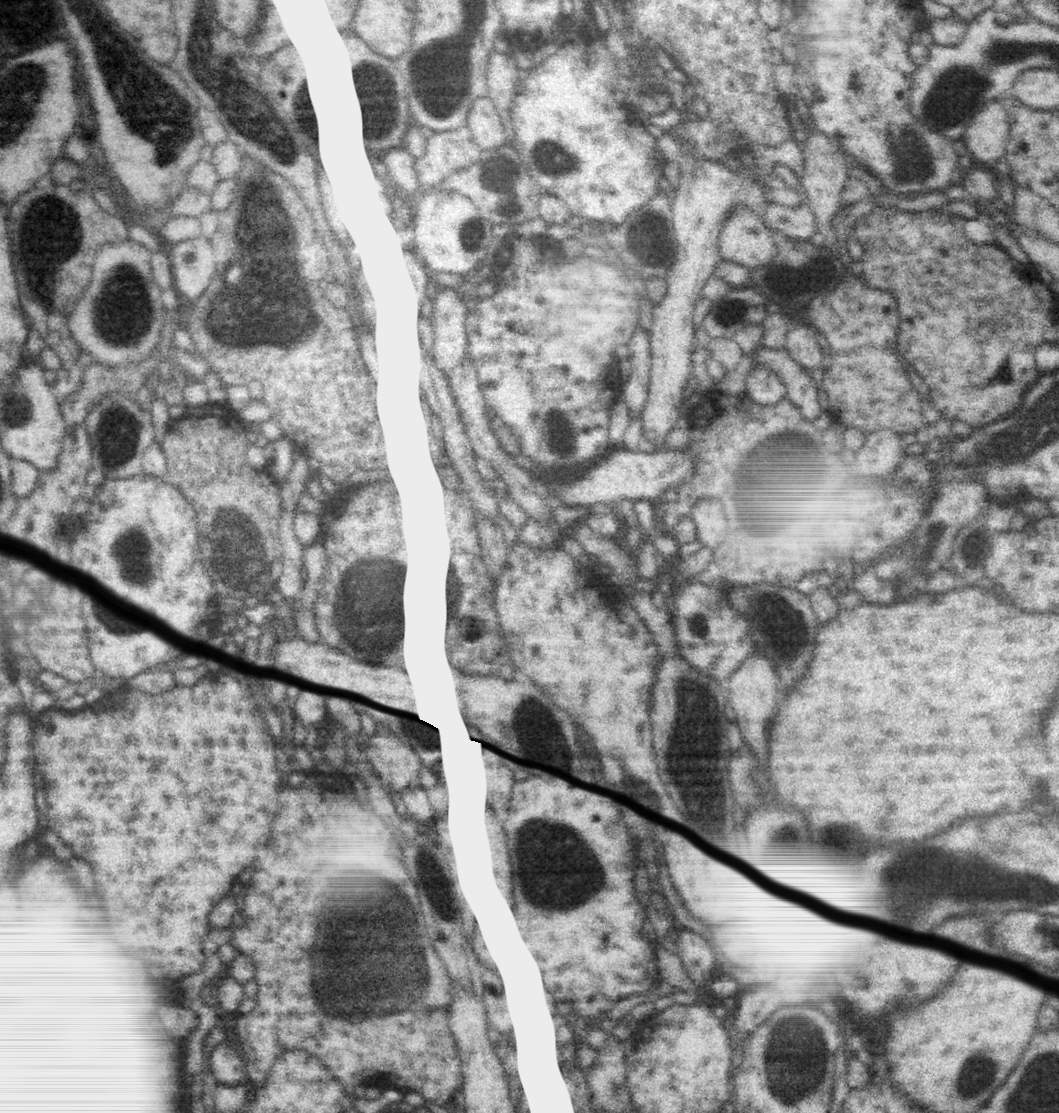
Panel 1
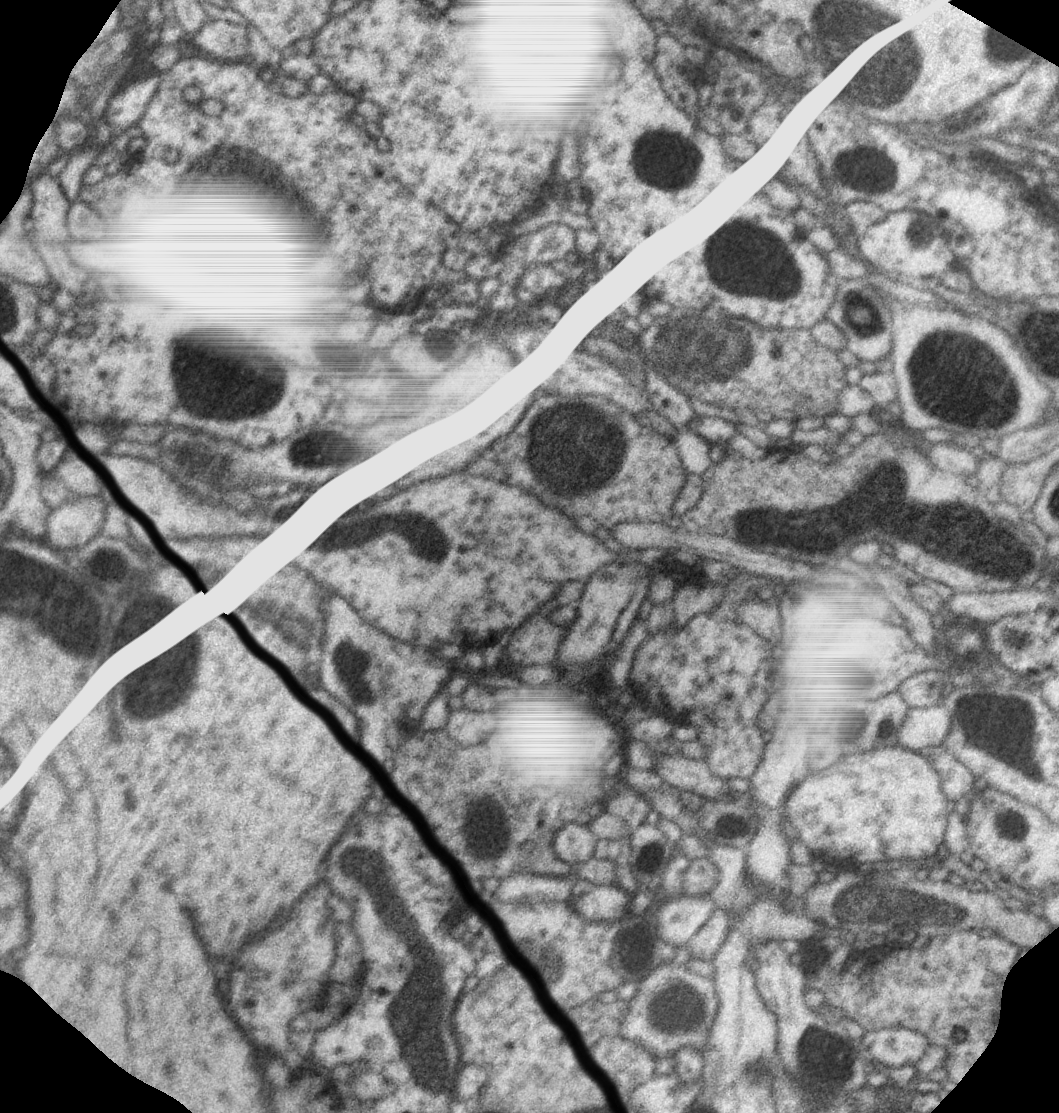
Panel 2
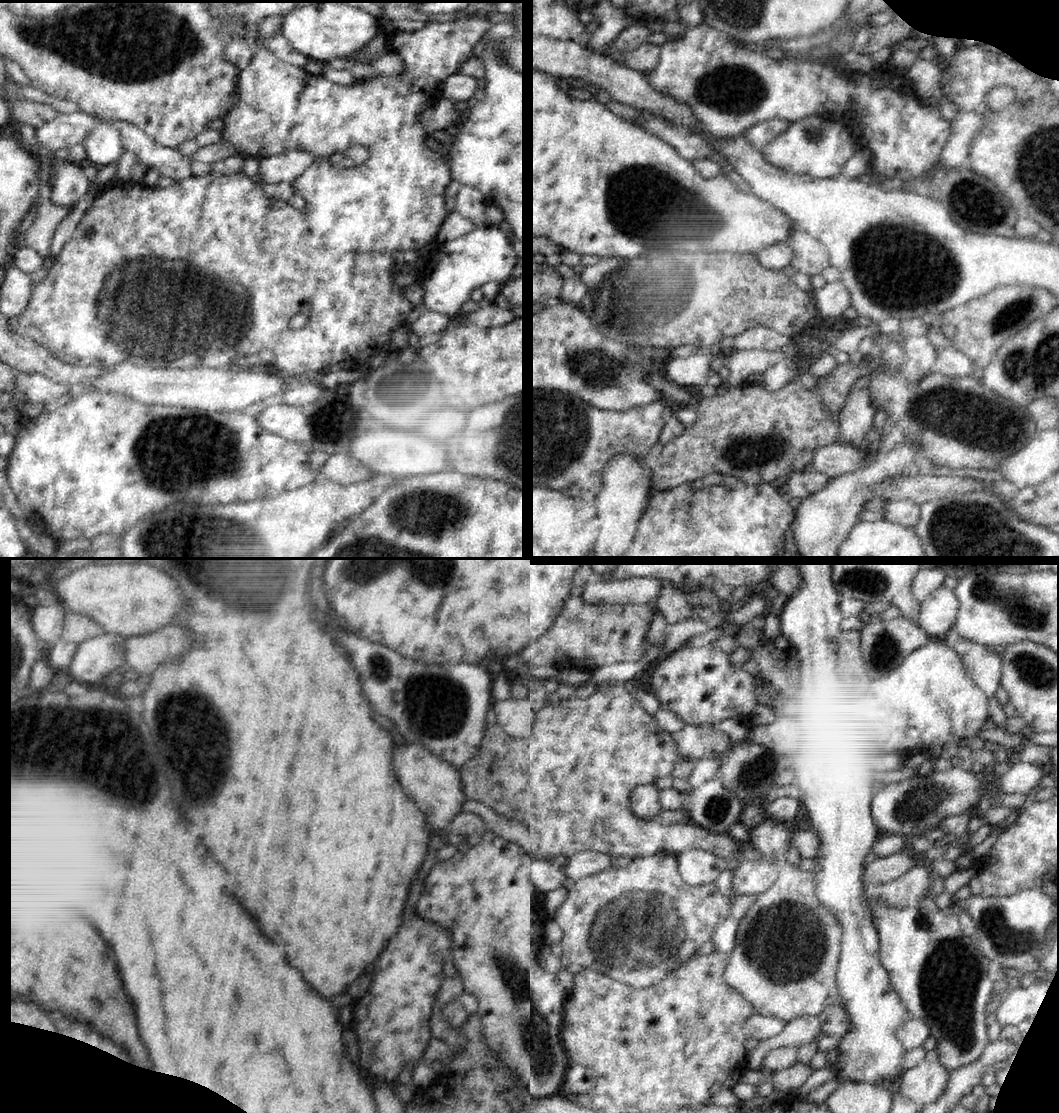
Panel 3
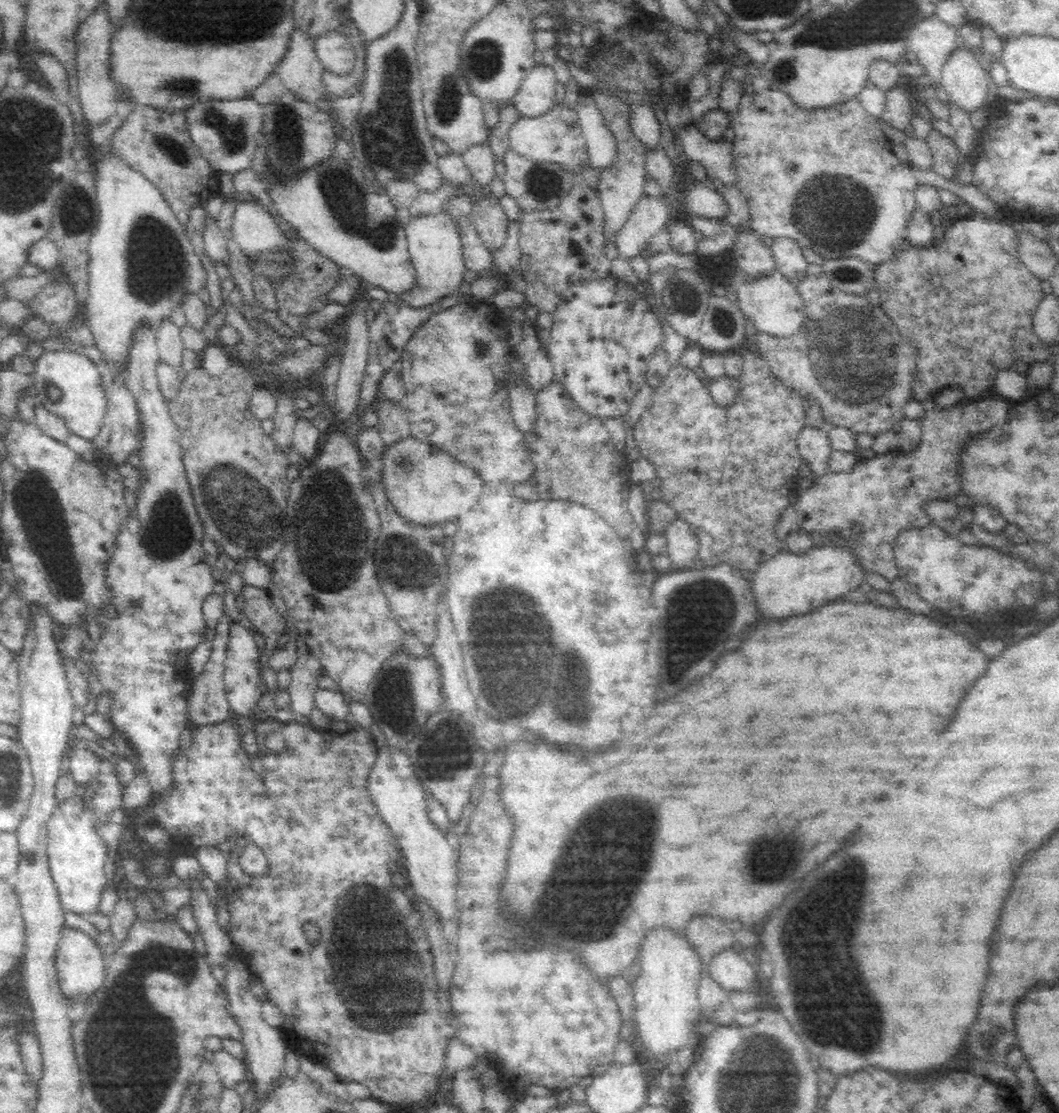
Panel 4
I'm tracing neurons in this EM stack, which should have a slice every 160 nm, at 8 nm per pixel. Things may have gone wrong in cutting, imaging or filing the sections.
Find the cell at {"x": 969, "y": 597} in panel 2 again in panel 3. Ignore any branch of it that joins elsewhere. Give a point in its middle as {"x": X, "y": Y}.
{"x": 1033, "y": 463}

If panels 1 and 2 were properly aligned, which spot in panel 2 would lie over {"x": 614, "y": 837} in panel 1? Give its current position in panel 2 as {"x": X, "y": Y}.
{"x": 223, "y": 447}

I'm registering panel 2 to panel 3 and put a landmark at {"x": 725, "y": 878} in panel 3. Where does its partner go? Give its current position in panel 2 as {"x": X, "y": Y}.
{"x": 634, "y": 932}

